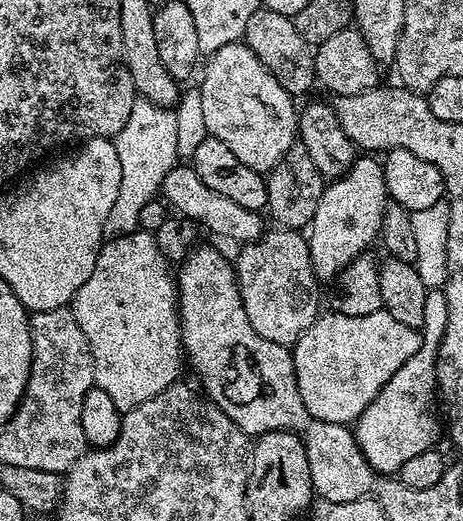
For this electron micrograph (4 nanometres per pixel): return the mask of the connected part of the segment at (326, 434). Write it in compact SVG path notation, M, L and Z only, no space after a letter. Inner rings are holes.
M298 413L290 425L294 425L294 432L300 434L306 444L315 494L330 505L339 505L364 496L374 498L374 489L370 489L370 477L375 477L377 472L364 459L353 430L342 424L328 423L313 416L306 417L306 414L308 413Z

